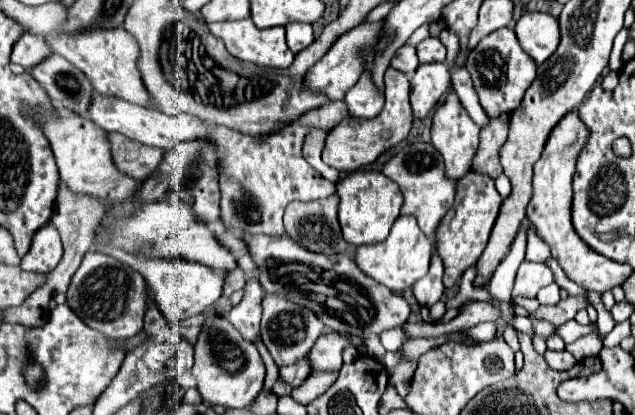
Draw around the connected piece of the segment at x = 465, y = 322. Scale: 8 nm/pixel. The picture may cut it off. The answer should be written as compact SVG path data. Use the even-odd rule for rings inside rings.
M470 302L468 310L460 312L454 320L444 322L444 324L436 324L438 320L426 312L428 312L428 308L422 308L422 318L428 324L424 324L424 330L420 332L420 336L426 336L426 338L436 338L436 336L444 336L450 332L470 330L472 326L476 326L480 322L496 322L500 318L500 308L496 304L488 304L488 302Z

